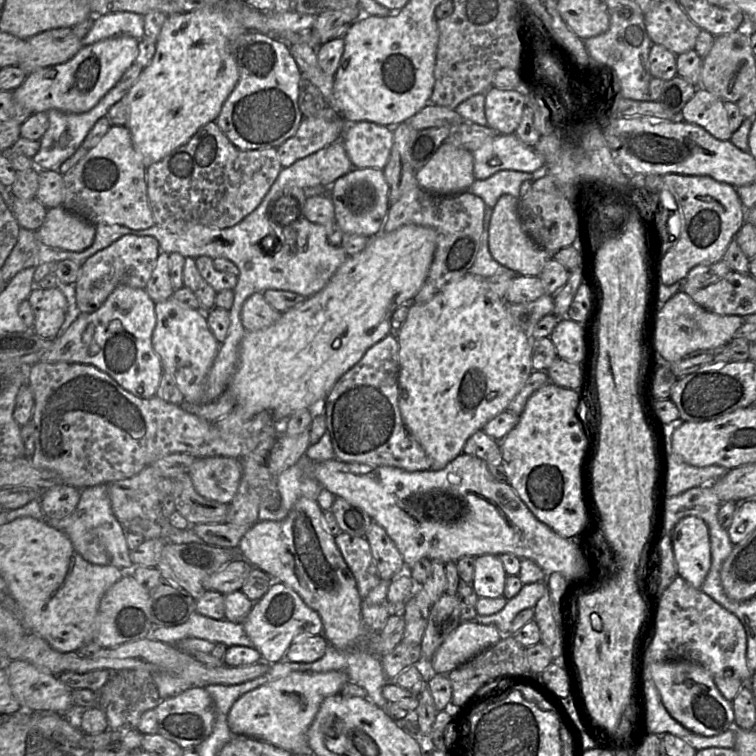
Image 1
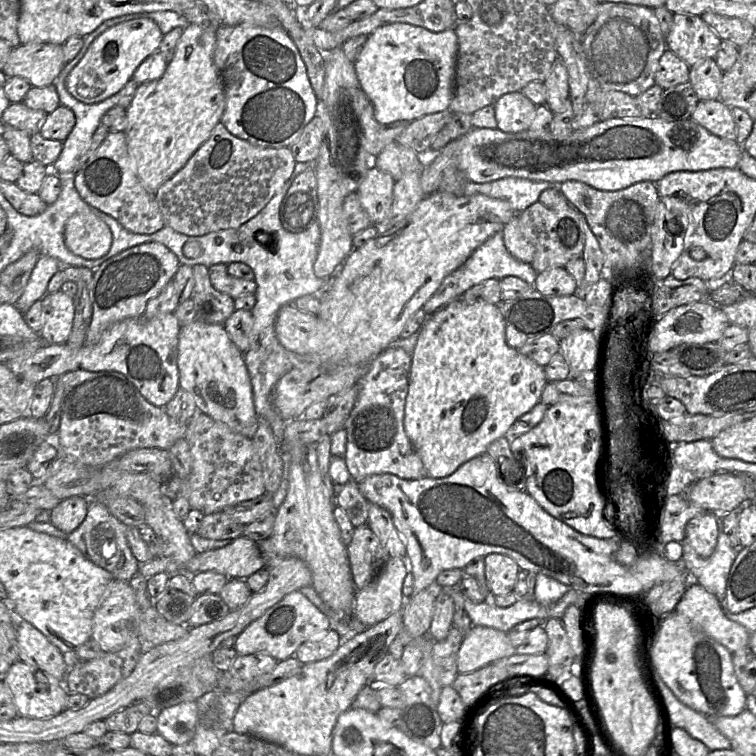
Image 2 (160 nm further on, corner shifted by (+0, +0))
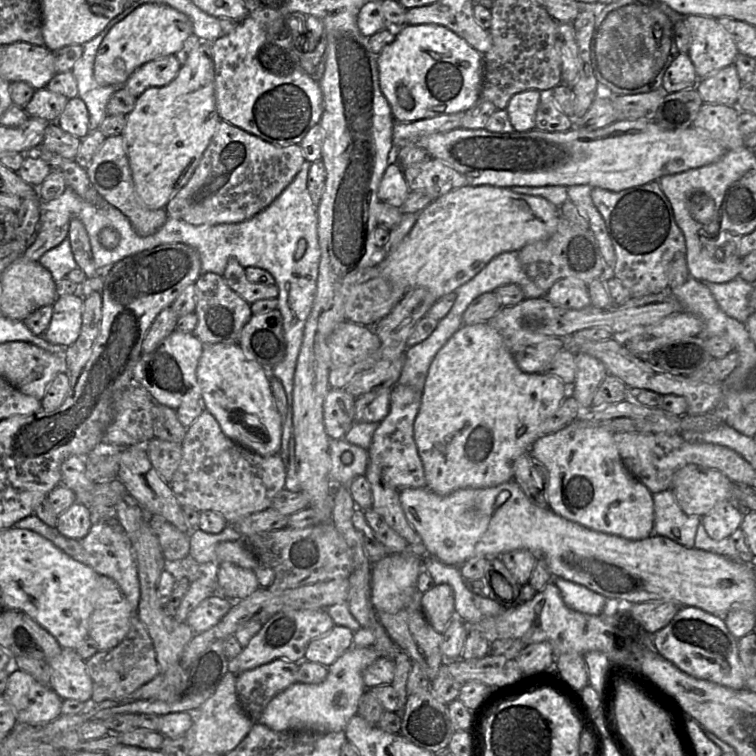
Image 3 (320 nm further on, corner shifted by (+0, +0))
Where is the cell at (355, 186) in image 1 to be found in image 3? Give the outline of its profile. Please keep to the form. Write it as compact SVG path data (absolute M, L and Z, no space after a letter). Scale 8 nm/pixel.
M397 163L389 164L378 187L381 203L401 208L410 193L403 174L403 168Z

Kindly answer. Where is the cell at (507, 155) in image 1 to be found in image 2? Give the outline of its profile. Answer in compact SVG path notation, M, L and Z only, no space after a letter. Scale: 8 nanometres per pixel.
M659 117L612 118L582 130L573 130L565 138L556 138L549 131L535 132L527 129L507 133L498 128L472 128L458 139L460 153L457 168L470 182L487 183L505 177L550 183L574 180L603 191L624 189L640 181L656 183L666 174L675 171L737 168L743 152L742 145L737 141L725 140L710 133L691 118L681 121L667 121Z

